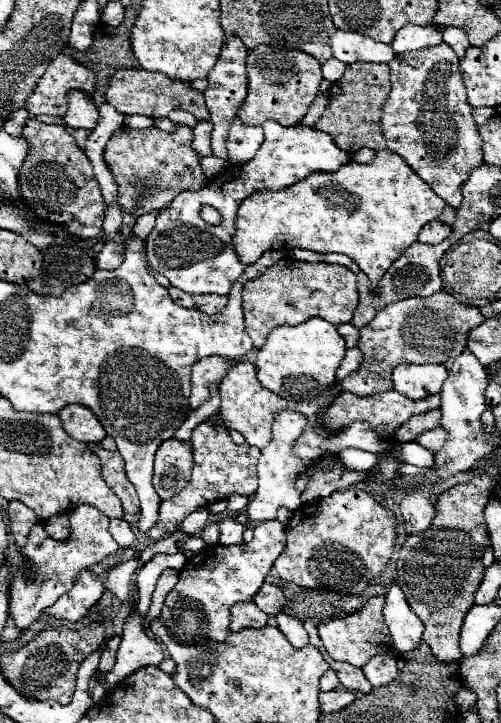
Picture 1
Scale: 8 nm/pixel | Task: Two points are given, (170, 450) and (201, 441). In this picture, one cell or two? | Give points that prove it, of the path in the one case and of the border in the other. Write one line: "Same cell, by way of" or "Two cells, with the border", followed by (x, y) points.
Two cells, with the border (162, 500), (172, 499), (184, 489), (184, 486), (187, 486), (188, 476), (192, 475), (193, 466), (193, 452), (189, 443)

